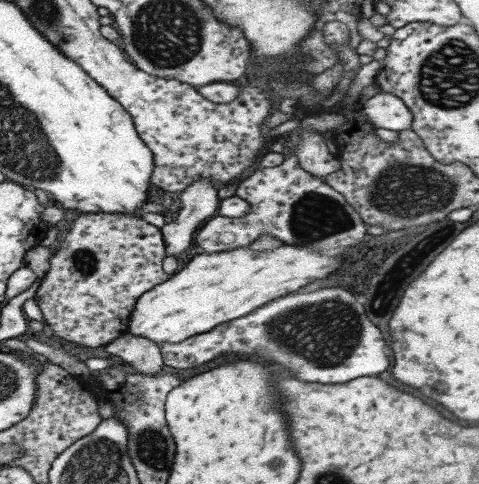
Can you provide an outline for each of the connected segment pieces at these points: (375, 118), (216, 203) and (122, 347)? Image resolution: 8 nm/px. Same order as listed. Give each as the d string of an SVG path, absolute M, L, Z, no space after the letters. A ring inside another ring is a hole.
M379 91L363 102L363 112L375 129L397 133L411 127L411 113L398 96Z
M207 178L191 184L187 191L181 194L180 200L183 206L176 220L161 228L169 256L185 252L195 241L197 230L218 214L222 204L217 188L213 188L211 180Z
M129 332L106 345L106 352L119 356L141 375L157 376L159 370L166 365L159 344L147 337Z

